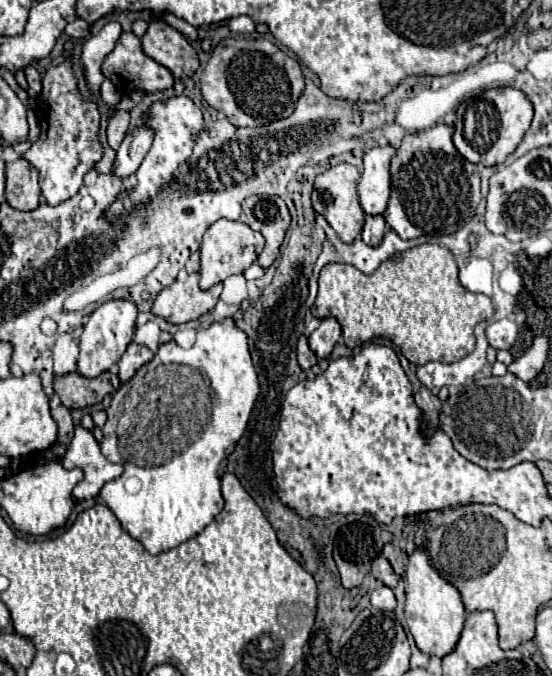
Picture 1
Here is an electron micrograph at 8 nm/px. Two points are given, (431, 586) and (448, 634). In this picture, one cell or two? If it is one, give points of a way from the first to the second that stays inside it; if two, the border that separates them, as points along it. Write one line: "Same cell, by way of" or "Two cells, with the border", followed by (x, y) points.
Same cell, by way of (433, 612)

